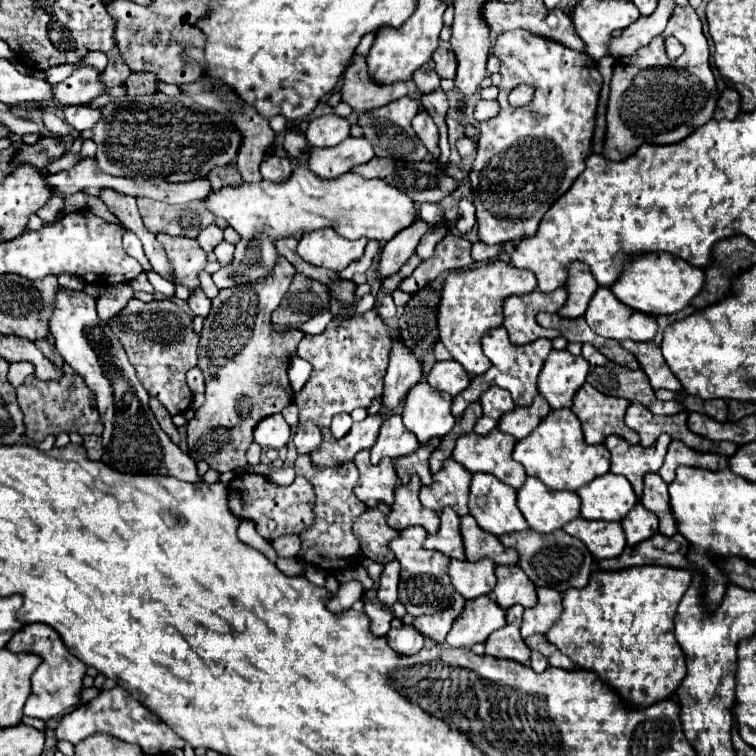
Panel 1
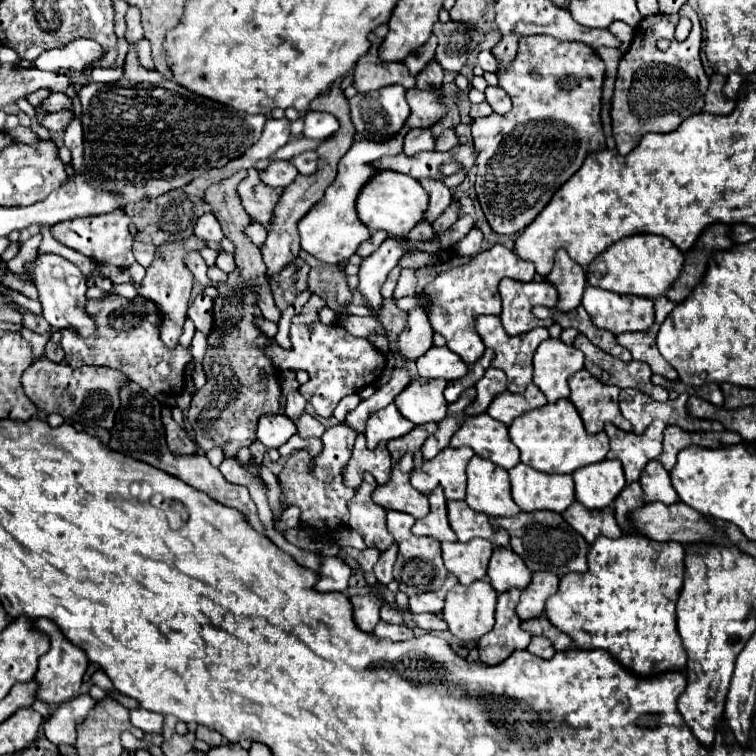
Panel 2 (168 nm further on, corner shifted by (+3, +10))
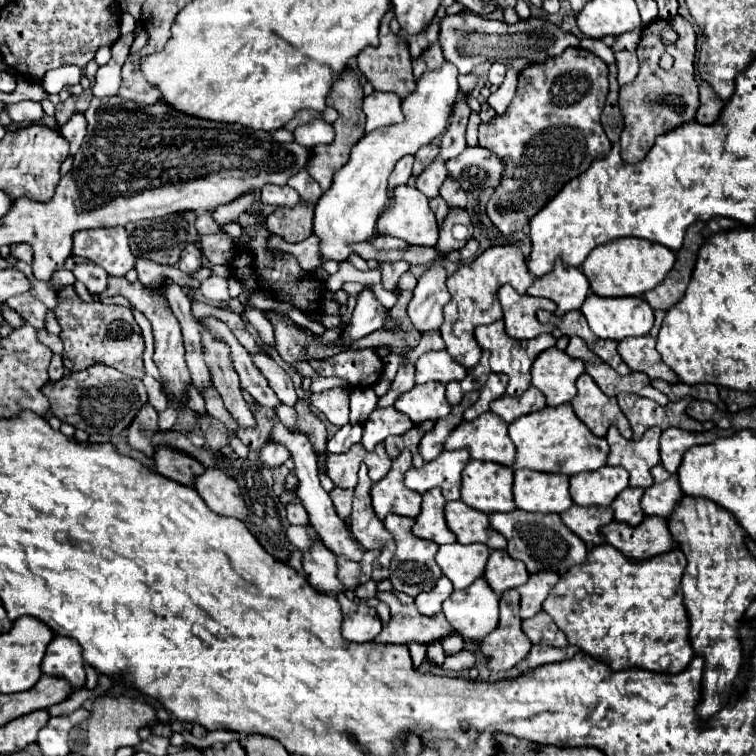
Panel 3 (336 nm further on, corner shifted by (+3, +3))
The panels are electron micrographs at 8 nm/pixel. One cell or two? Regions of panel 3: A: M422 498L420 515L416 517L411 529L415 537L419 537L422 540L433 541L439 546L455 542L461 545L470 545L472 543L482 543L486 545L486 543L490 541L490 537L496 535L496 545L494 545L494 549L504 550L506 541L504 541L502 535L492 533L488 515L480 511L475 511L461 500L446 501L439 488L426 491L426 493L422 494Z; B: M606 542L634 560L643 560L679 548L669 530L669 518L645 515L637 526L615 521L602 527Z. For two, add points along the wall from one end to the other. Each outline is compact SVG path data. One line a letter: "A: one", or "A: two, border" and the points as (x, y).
A: two, border (447, 501), (444, 504), (444, 518), (447, 527), (457, 541)
B: one

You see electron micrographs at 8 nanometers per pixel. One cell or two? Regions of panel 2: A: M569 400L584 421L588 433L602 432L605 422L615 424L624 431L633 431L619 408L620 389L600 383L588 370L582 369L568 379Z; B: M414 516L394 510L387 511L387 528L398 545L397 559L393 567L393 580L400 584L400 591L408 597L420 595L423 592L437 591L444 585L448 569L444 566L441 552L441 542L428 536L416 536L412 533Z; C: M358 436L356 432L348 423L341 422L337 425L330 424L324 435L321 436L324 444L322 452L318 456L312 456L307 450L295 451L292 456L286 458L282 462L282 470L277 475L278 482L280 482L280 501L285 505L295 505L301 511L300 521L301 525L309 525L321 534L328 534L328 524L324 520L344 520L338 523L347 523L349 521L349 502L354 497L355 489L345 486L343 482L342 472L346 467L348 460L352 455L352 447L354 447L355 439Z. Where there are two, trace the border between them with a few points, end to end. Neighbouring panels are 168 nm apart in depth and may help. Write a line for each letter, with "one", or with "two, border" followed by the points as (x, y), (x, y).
A: one
B: one
C: one

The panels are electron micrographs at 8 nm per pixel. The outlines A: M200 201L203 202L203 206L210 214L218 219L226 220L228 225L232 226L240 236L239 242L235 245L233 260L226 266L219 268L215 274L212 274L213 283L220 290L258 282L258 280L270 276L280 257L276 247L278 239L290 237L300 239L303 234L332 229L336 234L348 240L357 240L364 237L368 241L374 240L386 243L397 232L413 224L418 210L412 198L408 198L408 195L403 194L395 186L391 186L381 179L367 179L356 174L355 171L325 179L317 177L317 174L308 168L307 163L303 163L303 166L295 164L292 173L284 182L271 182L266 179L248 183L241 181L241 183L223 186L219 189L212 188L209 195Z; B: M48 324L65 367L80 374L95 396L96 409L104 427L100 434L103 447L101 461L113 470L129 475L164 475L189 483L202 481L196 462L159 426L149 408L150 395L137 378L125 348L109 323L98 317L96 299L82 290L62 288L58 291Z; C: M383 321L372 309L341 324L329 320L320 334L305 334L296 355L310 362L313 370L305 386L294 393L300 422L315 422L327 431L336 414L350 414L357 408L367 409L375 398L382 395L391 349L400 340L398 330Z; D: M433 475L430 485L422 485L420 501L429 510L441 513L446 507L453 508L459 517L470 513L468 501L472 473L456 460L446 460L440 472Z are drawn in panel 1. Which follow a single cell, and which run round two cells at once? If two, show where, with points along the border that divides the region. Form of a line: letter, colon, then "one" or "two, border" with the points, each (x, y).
A: one
B: one
C: one
D: one

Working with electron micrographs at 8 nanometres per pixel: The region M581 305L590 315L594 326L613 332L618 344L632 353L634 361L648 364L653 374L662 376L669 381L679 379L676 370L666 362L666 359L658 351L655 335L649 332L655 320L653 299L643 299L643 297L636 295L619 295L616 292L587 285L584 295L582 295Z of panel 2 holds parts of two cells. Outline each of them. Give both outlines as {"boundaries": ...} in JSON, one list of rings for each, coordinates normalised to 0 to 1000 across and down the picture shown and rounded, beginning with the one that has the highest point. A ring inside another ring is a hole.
{"boundaries":[[[[776,377],[769,403],[787,433],[811,439],[815,444],[824,439],[858,438],[866,423],[864,396],[819,390],[787,378]]],[[[858,438],[853,439],[824,439],[815,444],[817,455],[829,460],[836,468],[839,478],[857,481],[864,495],[876,497],[885,504],[898,501],[894,489],[881,479],[881,475],[873,468],[869,460],[869,450],[866,443]]]]}

